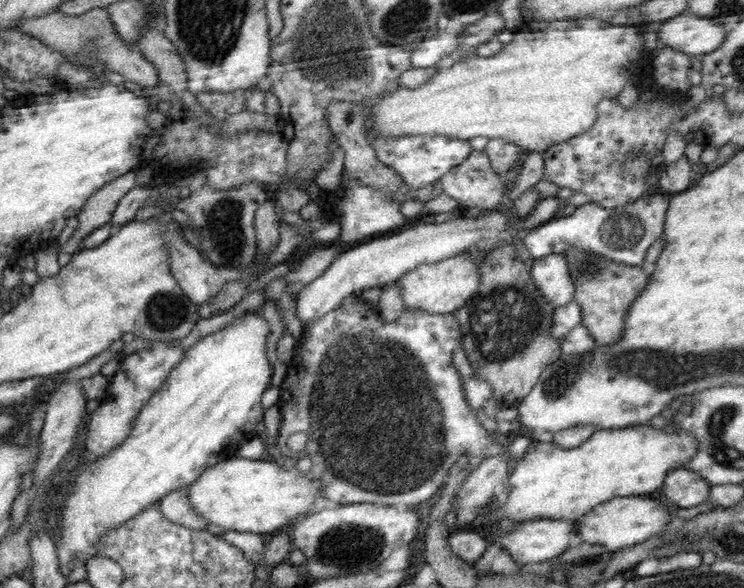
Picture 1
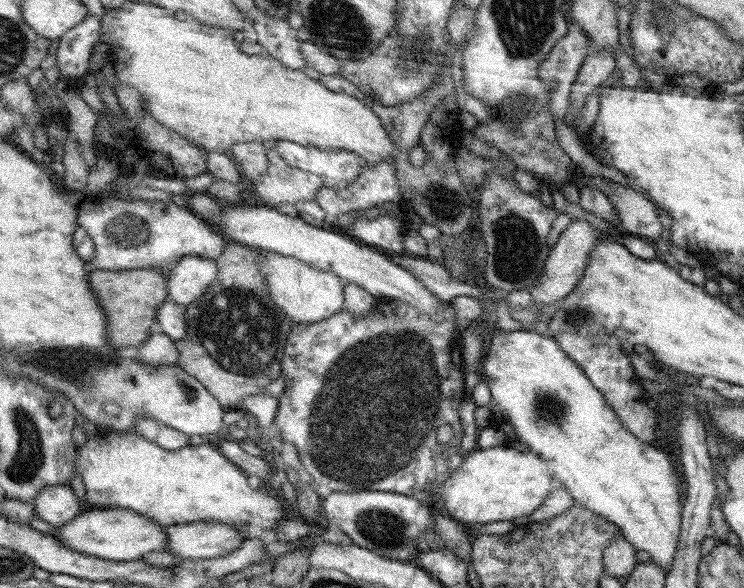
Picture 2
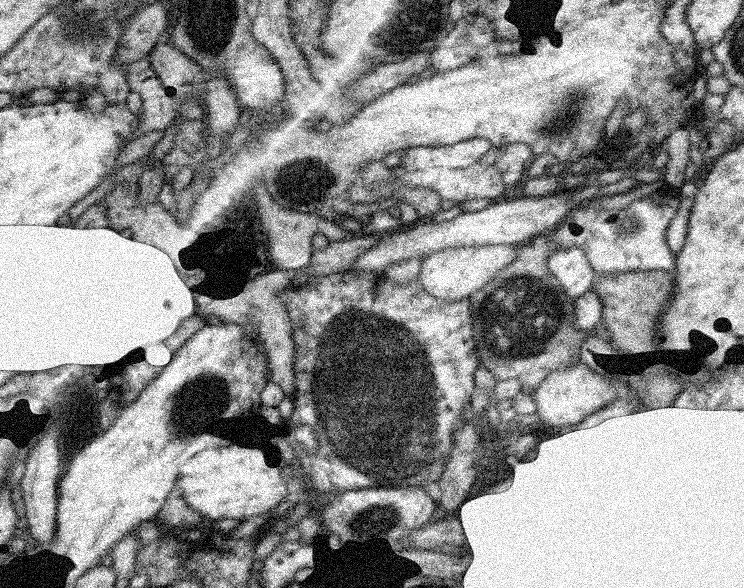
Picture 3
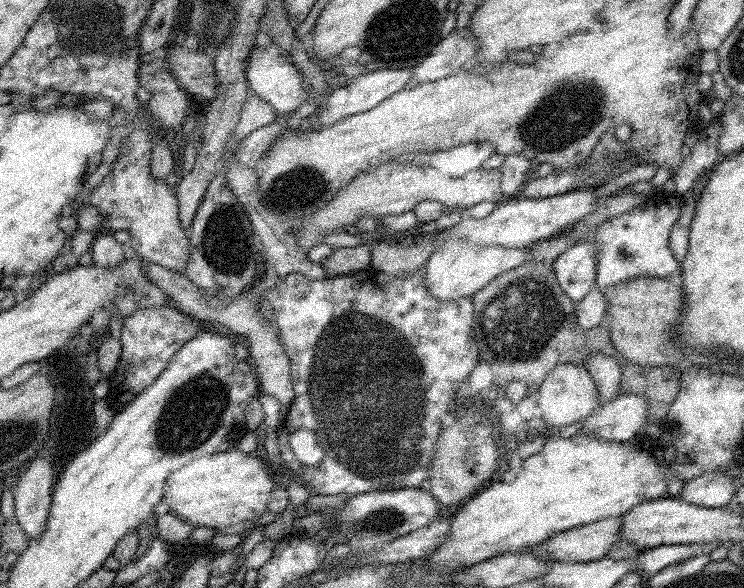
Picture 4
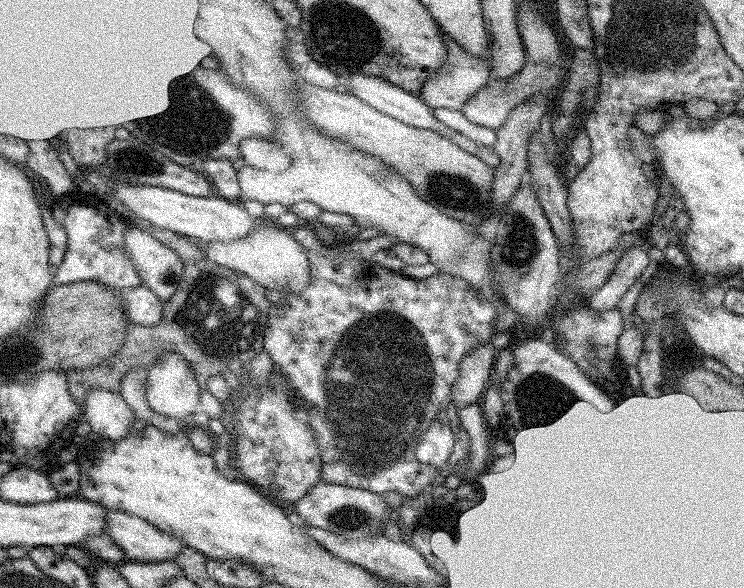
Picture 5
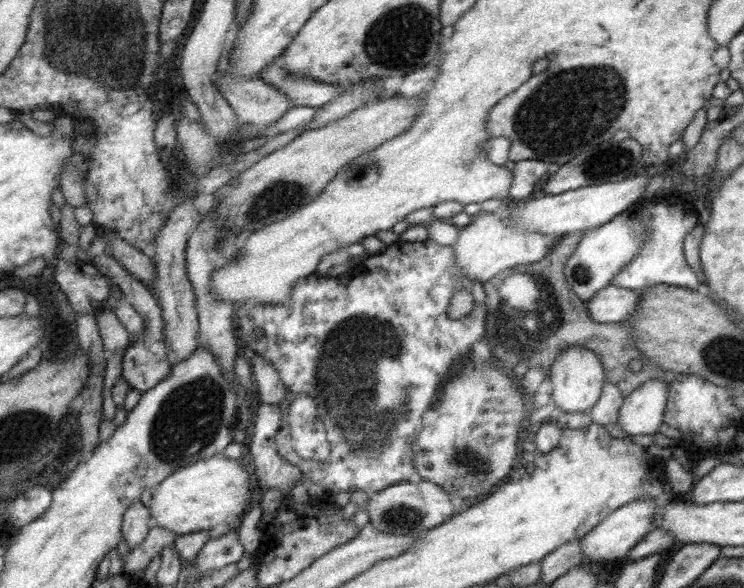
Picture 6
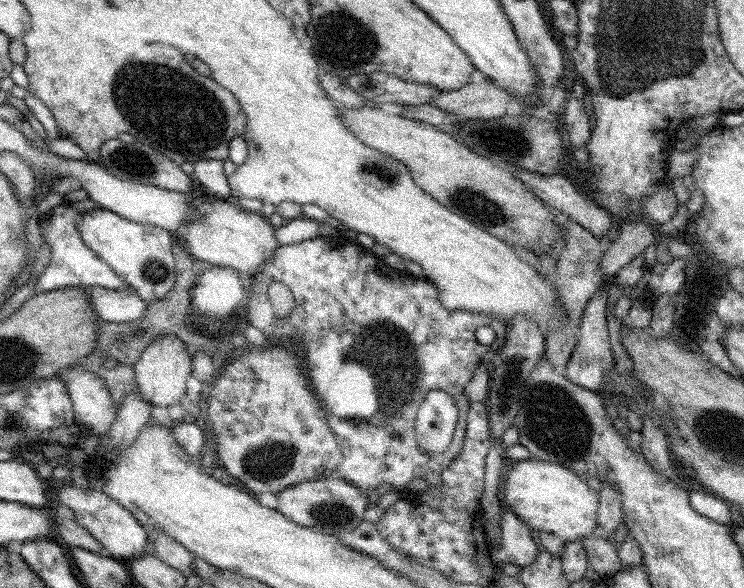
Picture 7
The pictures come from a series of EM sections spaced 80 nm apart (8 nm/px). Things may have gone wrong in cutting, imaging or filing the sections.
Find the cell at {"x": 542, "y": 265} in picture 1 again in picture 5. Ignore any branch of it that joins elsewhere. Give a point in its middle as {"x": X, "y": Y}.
{"x": 162, "y": 270}

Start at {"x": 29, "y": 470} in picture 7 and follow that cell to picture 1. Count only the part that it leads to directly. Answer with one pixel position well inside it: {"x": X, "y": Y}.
{"x": 684, "y": 488}

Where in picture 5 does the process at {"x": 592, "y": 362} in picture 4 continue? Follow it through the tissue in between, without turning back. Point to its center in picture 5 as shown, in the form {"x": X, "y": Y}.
{"x": 134, "y": 384}

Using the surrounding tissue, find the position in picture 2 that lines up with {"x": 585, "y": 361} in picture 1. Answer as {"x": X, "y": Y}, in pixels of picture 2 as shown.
{"x": 158, "y": 364}

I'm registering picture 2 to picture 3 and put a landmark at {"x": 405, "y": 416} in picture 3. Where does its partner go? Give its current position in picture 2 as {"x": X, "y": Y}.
{"x": 345, "y": 425}

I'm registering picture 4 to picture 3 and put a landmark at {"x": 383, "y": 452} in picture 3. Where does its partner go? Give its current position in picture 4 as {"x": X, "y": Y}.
{"x": 379, "y": 458}

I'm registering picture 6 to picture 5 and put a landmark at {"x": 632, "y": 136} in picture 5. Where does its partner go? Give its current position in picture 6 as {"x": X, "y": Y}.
{"x": 111, "y": 136}

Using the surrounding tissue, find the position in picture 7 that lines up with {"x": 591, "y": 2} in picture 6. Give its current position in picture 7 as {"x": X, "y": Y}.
{"x": 152, "y": 2}

